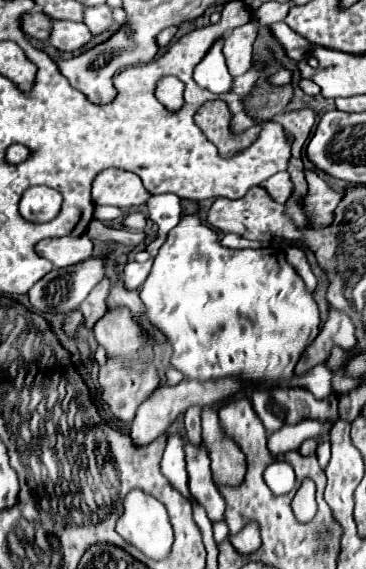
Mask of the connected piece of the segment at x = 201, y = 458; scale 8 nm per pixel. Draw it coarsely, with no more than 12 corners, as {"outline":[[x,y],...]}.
{"outline":[[185,446],[189,490],[209,520],[223,520],[225,500],[211,480],[205,448]]}

